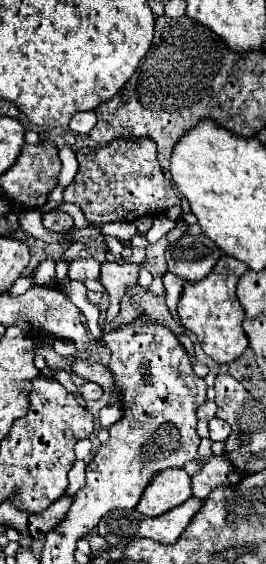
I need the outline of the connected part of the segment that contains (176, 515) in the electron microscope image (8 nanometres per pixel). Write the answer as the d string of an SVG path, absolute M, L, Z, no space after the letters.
M192 496L186 504L180 504L178 508L174 508L162 516L154 516L154 518L142 516L138 510L112 510L106 516L102 516L96 532L106 540L108 546L128 544L136 538L150 538L150 540L156 540L160 544L174 544L180 538L180 534L184 532L184 528L188 526L188 522L192 520L192 516L200 510L200 506L202 506L202 500Z

